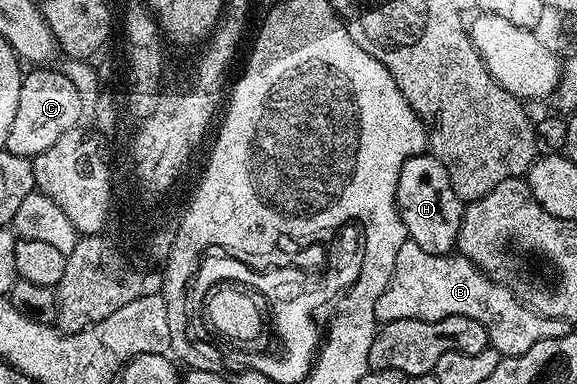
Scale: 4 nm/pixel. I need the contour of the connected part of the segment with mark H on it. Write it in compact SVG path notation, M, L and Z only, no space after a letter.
M423 153L418 156L408 157L399 172L398 183L396 184L396 207L400 213L403 225L408 228L408 236L422 251L431 253L452 253L457 248L456 240L460 234L461 220L464 217L464 202L457 192L440 160L430 153Z

